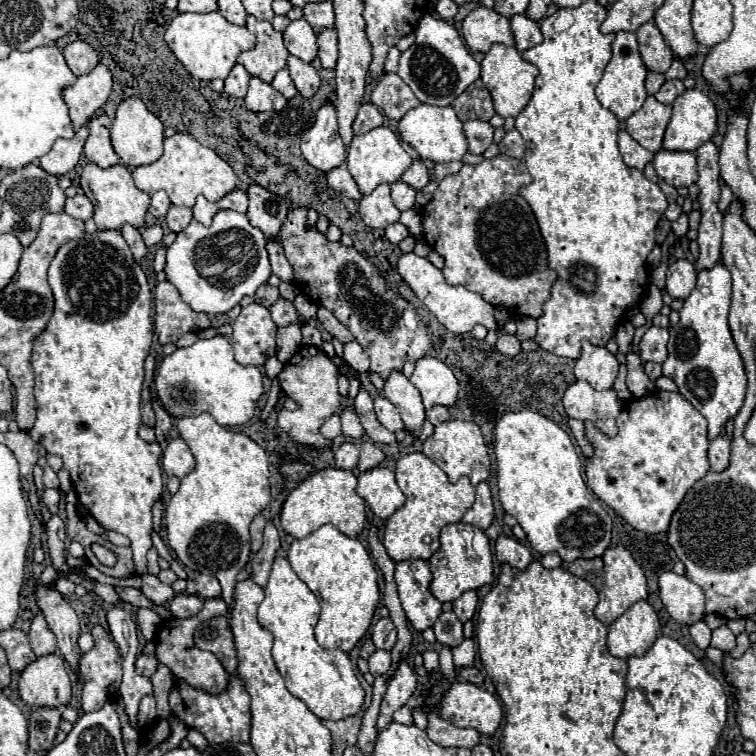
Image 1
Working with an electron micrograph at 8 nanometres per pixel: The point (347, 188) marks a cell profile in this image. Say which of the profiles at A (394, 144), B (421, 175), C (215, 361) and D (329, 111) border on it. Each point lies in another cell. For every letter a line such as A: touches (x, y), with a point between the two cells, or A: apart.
A: touches (353, 178)
B: apart
C: apart
D: touches (335, 167)

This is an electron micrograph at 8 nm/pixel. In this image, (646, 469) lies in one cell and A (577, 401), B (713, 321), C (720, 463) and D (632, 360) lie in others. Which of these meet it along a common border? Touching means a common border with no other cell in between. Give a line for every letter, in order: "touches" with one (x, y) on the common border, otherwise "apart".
A: touches (616, 425)
B: touches (698, 411)
C: touches (707, 456)
D: touches (645, 396)

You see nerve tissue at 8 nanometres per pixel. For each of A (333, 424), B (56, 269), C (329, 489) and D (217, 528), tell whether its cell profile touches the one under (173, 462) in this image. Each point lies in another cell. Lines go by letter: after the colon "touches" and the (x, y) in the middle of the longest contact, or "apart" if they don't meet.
A: apart
B: touches (160, 463)
C: apart
D: touches (191, 454)

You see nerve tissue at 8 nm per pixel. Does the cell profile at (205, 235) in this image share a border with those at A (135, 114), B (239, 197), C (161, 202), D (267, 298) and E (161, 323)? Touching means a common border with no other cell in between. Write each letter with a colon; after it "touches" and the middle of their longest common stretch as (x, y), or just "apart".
A: apart
B: touches (233, 210)
C: apart
D: touches (259, 286)
E: touches (184, 300)

